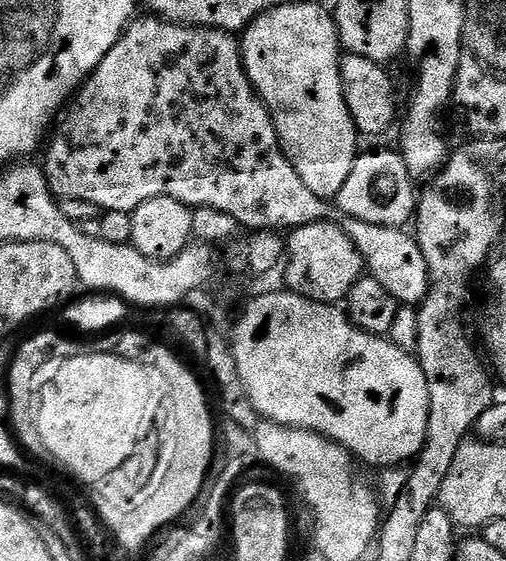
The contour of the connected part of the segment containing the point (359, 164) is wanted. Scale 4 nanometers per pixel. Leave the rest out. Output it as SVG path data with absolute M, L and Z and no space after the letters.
M380 149L377 153L361 152L350 171L350 179L346 179L342 191L338 191L334 204L340 213L350 215L354 219L362 219L362 223L378 223L382 227L398 229L407 226L407 221L409 224L416 215L418 189L415 189L412 184L414 184L414 178L399 152L391 153L388 149Z

